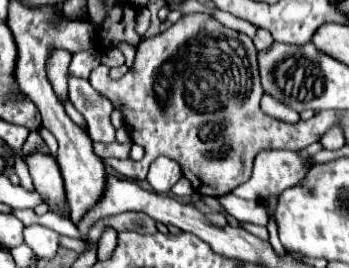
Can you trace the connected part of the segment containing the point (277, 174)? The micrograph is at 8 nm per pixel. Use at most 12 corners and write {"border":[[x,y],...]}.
{"border":[[261,151],[235,197],[263,201],[297,185],[309,159]]}

